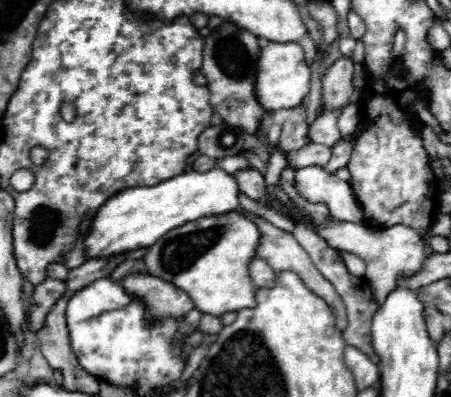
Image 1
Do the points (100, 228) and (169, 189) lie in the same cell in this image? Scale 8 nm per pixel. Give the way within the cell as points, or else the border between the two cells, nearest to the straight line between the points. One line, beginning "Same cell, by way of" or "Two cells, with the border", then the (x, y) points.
Same cell, by way of (114, 221), (152, 207)

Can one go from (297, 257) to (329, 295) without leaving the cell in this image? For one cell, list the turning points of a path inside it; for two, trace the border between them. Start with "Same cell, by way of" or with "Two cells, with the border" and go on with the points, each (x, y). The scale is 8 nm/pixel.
Same cell, by way of (311, 277)

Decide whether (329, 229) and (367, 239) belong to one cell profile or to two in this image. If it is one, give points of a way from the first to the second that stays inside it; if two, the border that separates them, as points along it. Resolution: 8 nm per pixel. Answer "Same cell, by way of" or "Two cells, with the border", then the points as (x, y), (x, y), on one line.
Same cell, by way of (348, 232)

